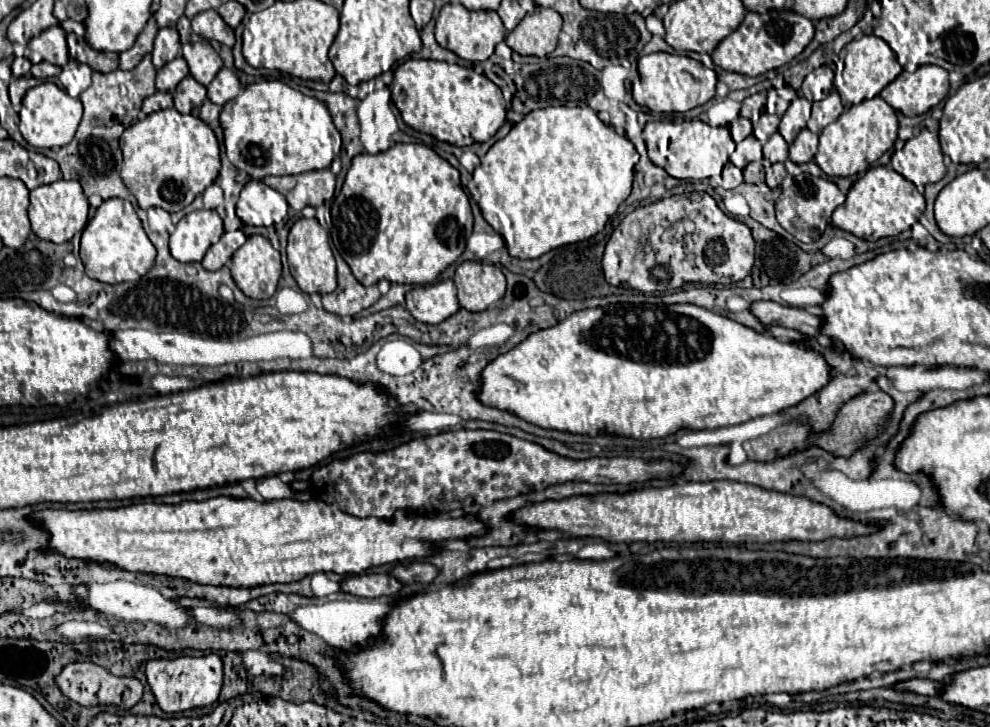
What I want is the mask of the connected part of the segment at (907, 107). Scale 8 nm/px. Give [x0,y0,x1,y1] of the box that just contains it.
[880,66,948,116]

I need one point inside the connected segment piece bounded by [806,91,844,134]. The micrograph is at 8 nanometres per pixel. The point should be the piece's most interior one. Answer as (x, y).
(824, 112)

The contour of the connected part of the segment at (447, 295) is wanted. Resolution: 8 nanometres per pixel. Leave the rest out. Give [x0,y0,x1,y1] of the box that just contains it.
[406,280,460,324]

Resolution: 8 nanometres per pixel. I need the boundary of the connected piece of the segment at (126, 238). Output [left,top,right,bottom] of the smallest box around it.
[80,198,156,284]

